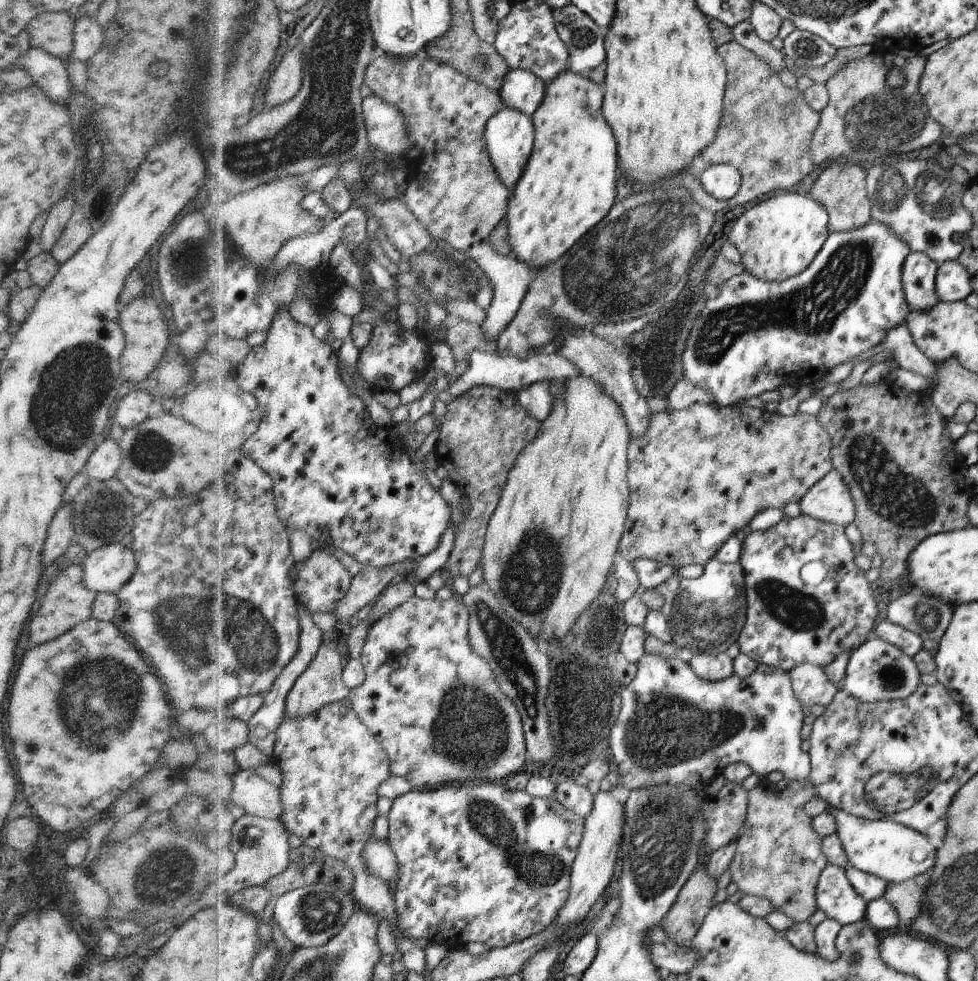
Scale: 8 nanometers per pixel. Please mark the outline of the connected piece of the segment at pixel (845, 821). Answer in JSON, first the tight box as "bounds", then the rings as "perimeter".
{"bounds":[826,806,937,883],"perimeter":[[[827,806],[826,810],[832,811],[836,821],[836,834],[840,837],[842,846],[846,851],[849,866],[858,870],[879,876],[888,883],[904,882],[913,879],[922,873],[929,874],[936,864],[937,851],[928,842],[928,837],[909,826],[897,823],[892,817],[884,819],[865,819],[847,813],[846,811]]]}

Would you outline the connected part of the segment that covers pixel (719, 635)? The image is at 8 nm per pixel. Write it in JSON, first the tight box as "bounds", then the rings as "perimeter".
{"bounds":[656,557,748,663],"perimeter":[[[714,557],[705,564],[697,579],[672,575],[656,590],[664,597],[660,610],[666,621],[670,622],[673,642],[677,646],[673,657],[689,663],[694,652],[725,653],[737,644],[745,626],[745,596],[748,594],[745,573],[739,562],[723,563]]]}

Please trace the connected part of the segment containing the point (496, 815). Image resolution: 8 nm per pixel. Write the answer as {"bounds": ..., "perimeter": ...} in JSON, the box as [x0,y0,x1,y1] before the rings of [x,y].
{"bounds":[389,780,585,950],"perimeter":[[[482,780],[480,784],[456,784],[450,783],[432,789],[412,789],[407,795],[399,796],[393,802],[389,813],[390,835],[389,840],[393,844],[399,859],[401,860],[402,876],[398,891],[394,894],[397,900],[398,912],[401,916],[401,929],[415,939],[426,938],[430,943],[438,943],[447,946],[450,950],[464,949],[468,943],[482,943],[487,948],[505,947],[512,943],[522,942],[529,936],[538,934],[546,927],[554,924],[558,911],[564,906],[569,897],[571,885],[571,866],[578,852],[585,820],[577,813],[560,804],[558,799],[550,797],[531,797],[526,791],[514,791],[508,789],[505,784],[497,781]]]}

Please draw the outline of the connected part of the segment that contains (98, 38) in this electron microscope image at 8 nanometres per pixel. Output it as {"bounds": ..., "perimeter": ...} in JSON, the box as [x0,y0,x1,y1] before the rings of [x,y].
{"bounds":[71,17,104,61],"perimeter":[[[80,17],[75,21],[71,60],[89,61],[104,45],[104,30],[96,21],[96,17]]]}

